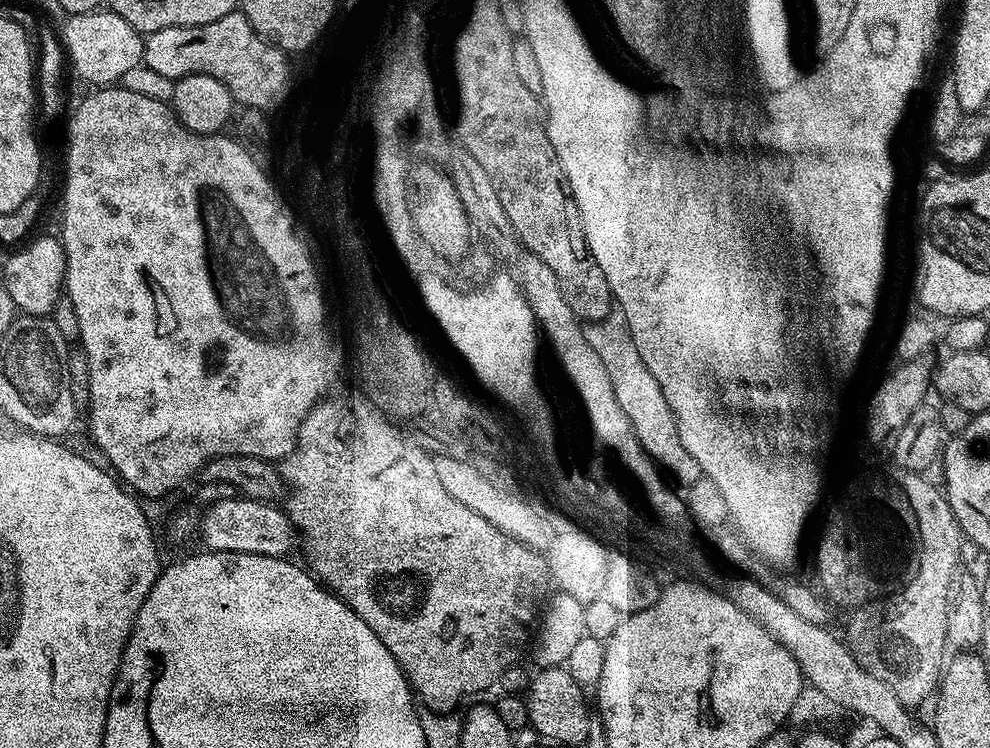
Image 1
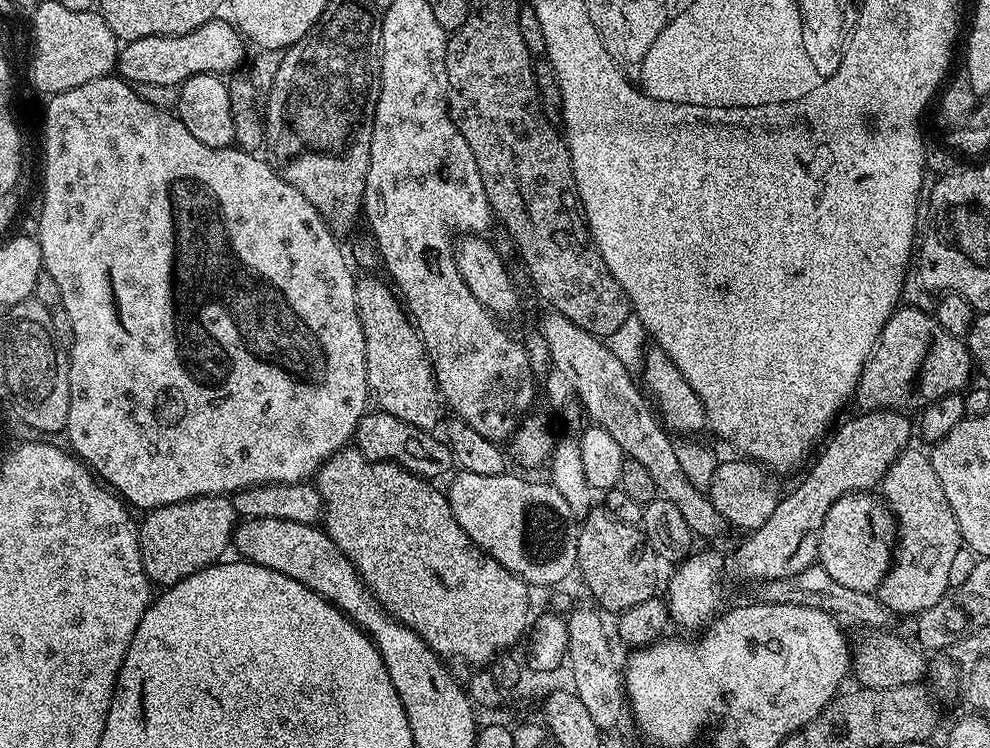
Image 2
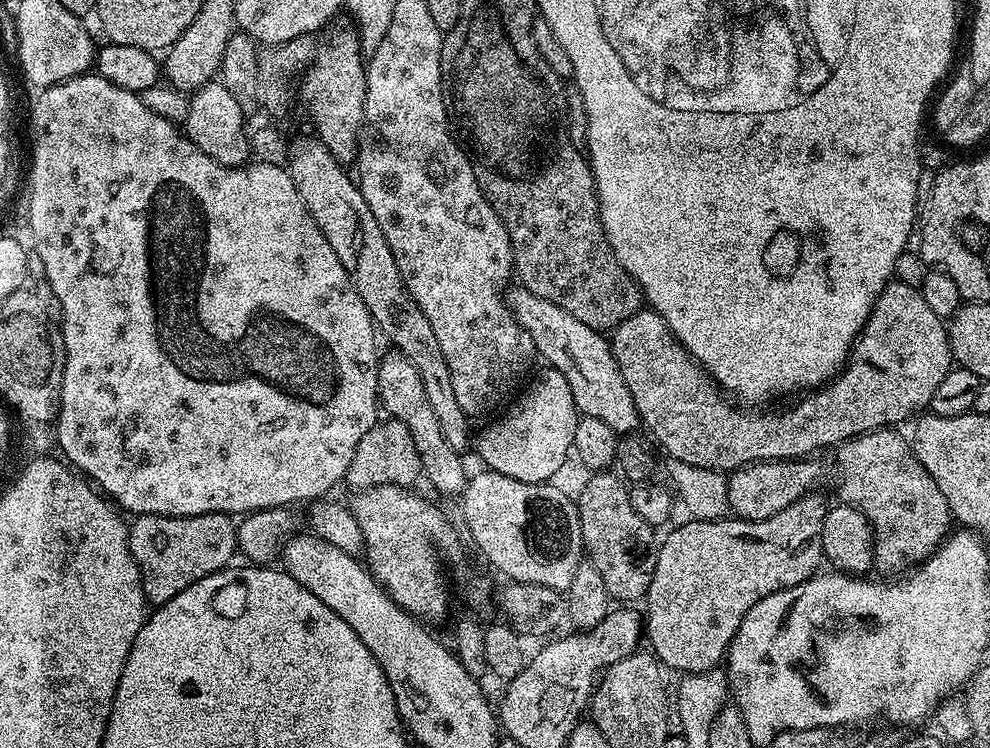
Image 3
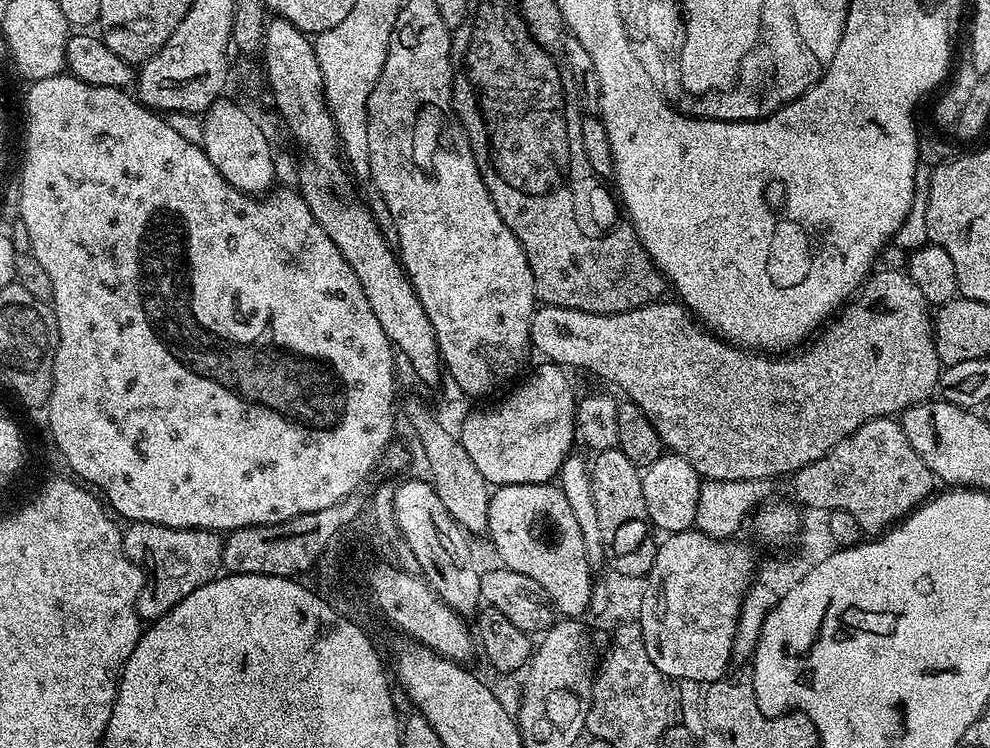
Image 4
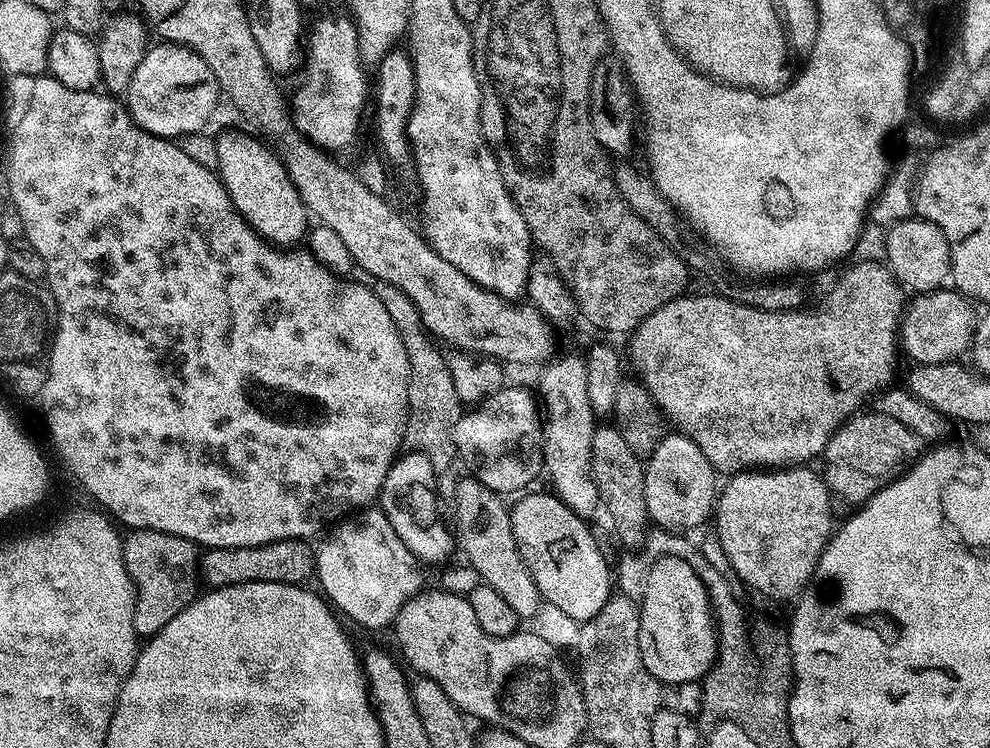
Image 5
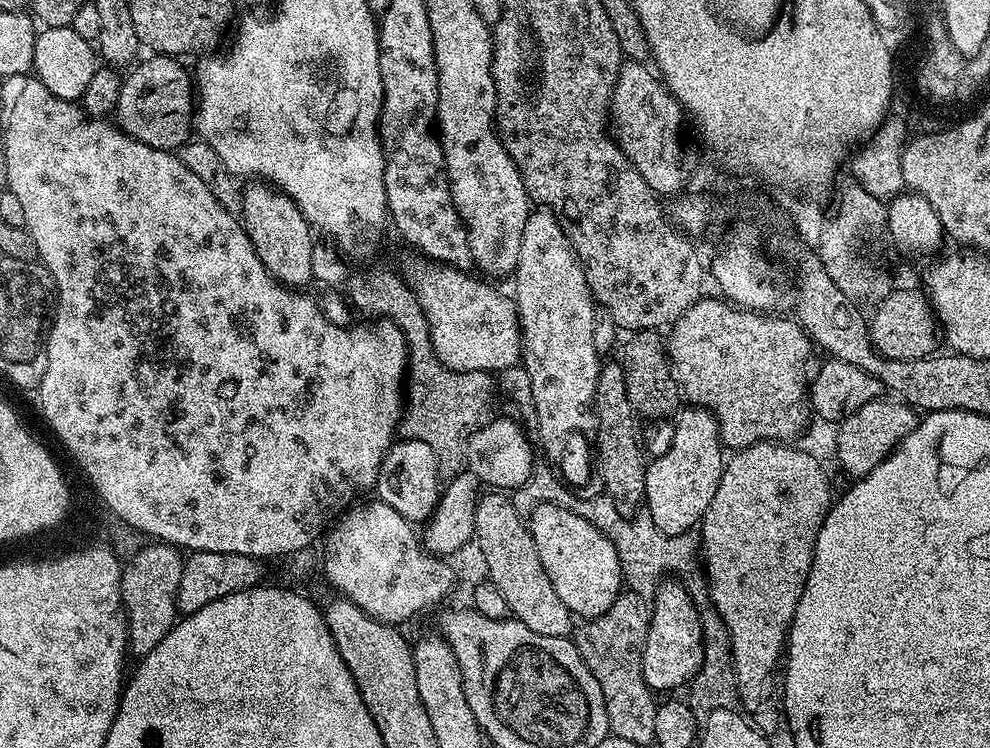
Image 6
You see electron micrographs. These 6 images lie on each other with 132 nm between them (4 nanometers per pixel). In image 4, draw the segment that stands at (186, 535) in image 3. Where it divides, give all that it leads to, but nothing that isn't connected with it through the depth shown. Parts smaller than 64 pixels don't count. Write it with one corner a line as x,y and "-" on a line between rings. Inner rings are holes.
137,520
123,529
124,552
144,572
146,583
136,599
136,613
141,621
151,622
165,616
186,594
216,579
222,572
221,533
205,528
171,528
154,522

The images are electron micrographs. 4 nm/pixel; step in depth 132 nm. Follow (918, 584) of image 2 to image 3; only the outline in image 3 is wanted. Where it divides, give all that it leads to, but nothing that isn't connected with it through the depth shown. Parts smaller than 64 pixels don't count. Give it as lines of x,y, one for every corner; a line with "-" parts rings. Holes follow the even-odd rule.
877,428
874,432
865,432
863,436
855,436
852,440
847,440
846,443
839,445
838,453
840,452
840,496
845,505
849,508
856,508
868,519
872,525
872,538
874,541
874,568
880,572
900,572
905,570
915,569
917,566
923,565
924,561
944,543
949,535
950,529
954,524
954,517
946,498
942,494
942,490
938,490
938,482
934,482
934,478
930,478
930,474
926,470
926,466
922,466
922,462
918,462
918,458
912,453
911,443
907,439
904,440
899,436
899,431
892,428

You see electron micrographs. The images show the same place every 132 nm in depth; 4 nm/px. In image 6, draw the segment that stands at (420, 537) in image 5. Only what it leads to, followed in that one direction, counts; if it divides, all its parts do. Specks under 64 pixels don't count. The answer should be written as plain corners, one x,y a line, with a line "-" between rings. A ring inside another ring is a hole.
407,438
393,443
376,479
374,492
378,500
392,506
406,520
427,522
440,500
441,491
442,477
430,446
426,446
426,442
421,440

